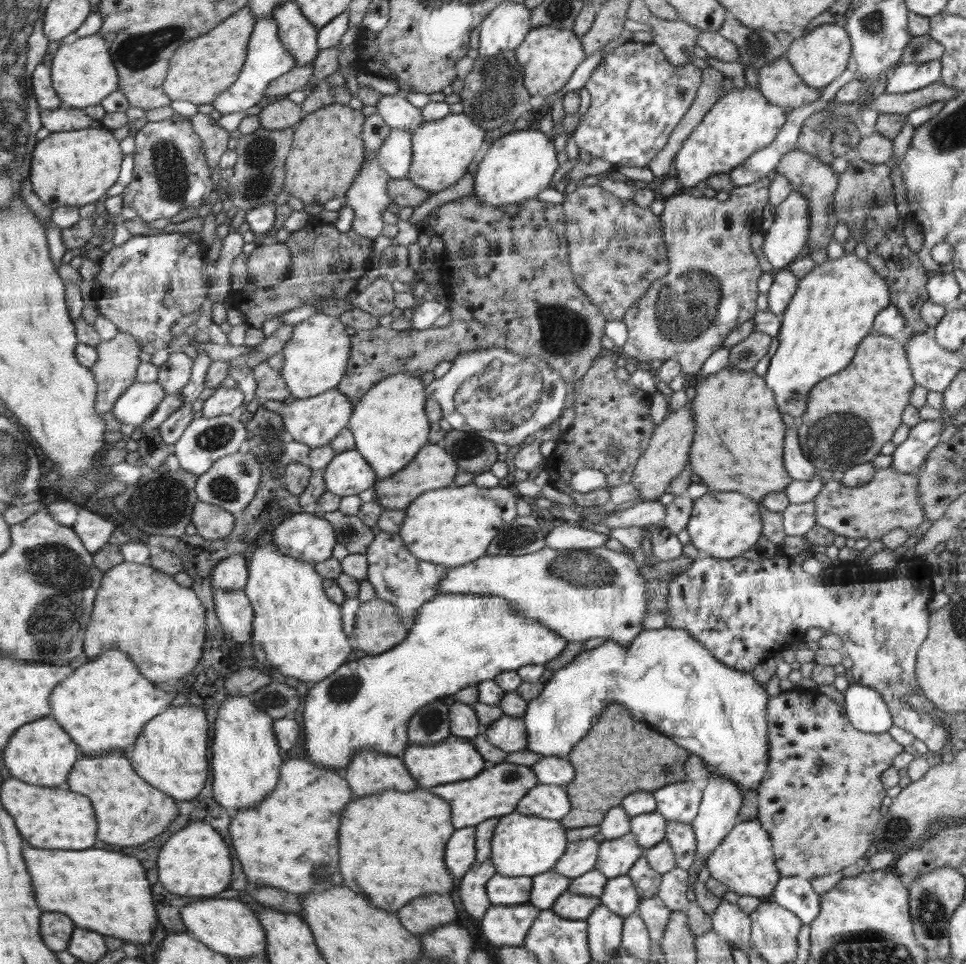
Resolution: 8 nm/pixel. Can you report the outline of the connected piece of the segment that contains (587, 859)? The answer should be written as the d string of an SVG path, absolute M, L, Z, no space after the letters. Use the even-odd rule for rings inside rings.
M593 838L570 842L553 870L570 880L579 878L595 869L596 856L598 856L598 842Z

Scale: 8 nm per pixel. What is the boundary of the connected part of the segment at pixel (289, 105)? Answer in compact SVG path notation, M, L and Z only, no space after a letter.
M285 97L264 107L258 116L262 128L267 131L274 130L278 132L290 127L296 128L304 113L301 105Z

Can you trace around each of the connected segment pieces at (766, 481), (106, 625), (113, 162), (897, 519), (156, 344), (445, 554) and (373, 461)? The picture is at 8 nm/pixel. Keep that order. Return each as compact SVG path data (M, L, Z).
M724 368L700 379L691 403L696 420L694 442L691 446L690 466L710 490L741 492L753 501L762 501L768 493L785 491L792 482L783 464L784 436L787 427L776 410L774 390L756 372L743 372L736 368Z
M128 562L112 568L105 574L104 584L100 588L100 600L96 602L96 612L92 618L92 628L88 628L88 644L86 654L96 658L112 648L120 648L132 654L138 668L144 670L144 676L154 680L157 684L166 682L172 684L184 679L200 665L204 648L208 642L206 637L206 608L199 593L193 587L182 586L174 580L174 576L150 563L140 564Z
M103 125L82 131L56 132L38 143L31 178L36 192L50 208L83 207L98 202L119 182L126 156L121 141Z
M890 468L875 472L870 483L856 488L842 486L833 479L824 483L822 491L814 498L815 524L826 527L837 535L848 538L850 542L859 538L881 540L894 528L911 532L924 522L924 510L918 500L917 473L896 473Z
M184 233L133 235L125 243L114 246L100 261L101 271L98 280L94 281L100 292L100 312L114 321L120 331L135 334L144 352L154 355L166 350L177 338L174 336L174 326L188 314L200 311L207 296L210 296L213 273L205 260L206 253L198 242L193 242Z
M474 483L466 486L450 485L436 492L426 492L405 508L406 516L398 534L402 537L407 548L420 560L432 561L446 567L459 567L475 562L487 554L487 548L494 542L504 526L516 519L516 498L506 487L494 488L477 487Z
M410 374L386 376L376 382L362 400L354 403L352 424L348 428L355 438L355 449L367 460L375 472L376 480L390 478L403 471L416 455L427 446L430 418L424 412L424 386Z

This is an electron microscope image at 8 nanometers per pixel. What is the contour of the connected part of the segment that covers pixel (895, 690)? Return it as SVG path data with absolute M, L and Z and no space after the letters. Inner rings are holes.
M784 554L776 557L755 561L746 557L734 559L716 559L707 557L692 561L682 573L674 575L668 581L668 593L664 602L666 627L686 630L712 656L724 664L742 672L751 672L756 666L772 659L782 650L790 648L794 642L804 641L808 628L822 628L826 634L839 636L845 647L845 653L852 660L851 671L856 683L870 685L880 692L887 701L894 724L901 726L922 740L929 751L940 752L947 742L950 742L948 731L932 715L918 712L908 704L906 696L919 692L919 680L915 674L915 662L920 645L927 640L928 608L933 592L933 565L925 577L908 578L905 564L898 576L898 564L893 568L893 579L884 581L862 581L857 578L848 580L848 585L824 584L814 582L814 575L810 576L800 568L800 564L784 558Z

